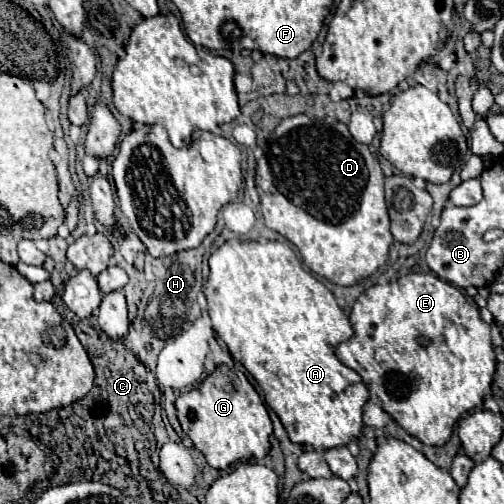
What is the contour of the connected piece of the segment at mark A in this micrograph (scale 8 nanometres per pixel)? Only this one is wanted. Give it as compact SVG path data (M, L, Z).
M230 240L226 244L222 244L212 256L210 256L210 276L204 284L204 294L208 298L208 312L210 312L210 318L212 318L212 326L216 330L216 334L224 340L224 344L228 346L232 358L236 362L240 362L252 376L254 380L258 382L262 394L264 394L264 400L266 404L278 414L284 430L288 432L290 440L296 442L296 444L302 444L302 446L312 446L314 450L320 450L320 452L326 452L330 448L340 448L340 446L348 446L352 440L358 440L360 434L362 434L362 428L364 428L364 406L368 402L368 390L362 382L362 378L346 368L338 358L336 358L336 346L340 342L346 342L352 338L352 326L350 326L350 320L346 318L346 314L340 310L340 306L336 304L336 298L334 294L318 280L314 278L304 266L302 262L298 260L298 256L294 254L294 250L284 244L284 242L236 242L236 240Z

